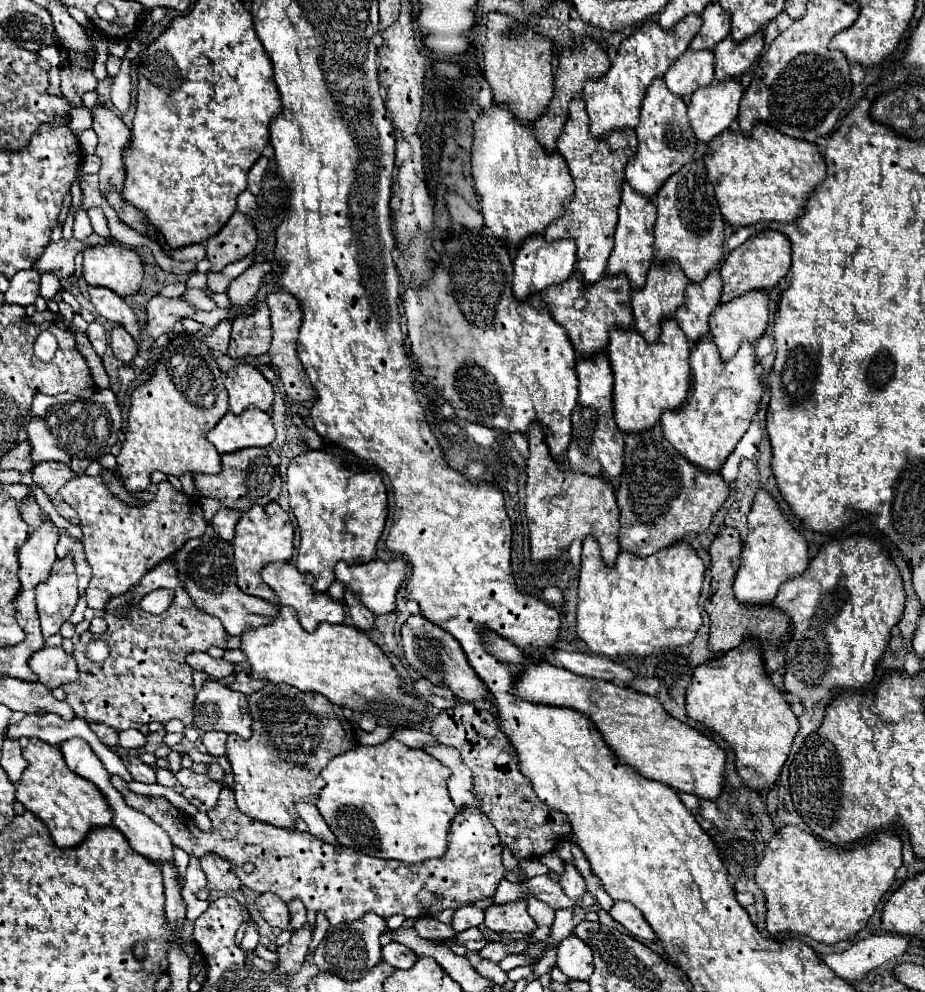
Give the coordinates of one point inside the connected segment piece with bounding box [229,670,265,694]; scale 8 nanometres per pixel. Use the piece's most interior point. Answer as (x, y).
(243, 682)

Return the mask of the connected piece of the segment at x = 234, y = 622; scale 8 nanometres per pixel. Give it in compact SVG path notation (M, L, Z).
M205 534L201 538L187 540L183 548L177 550L169 560L175 564L179 572L179 580L183 588L187 590L187 594L191 596L193 604L201 612L207 612L219 618L231 636L239 636L239 632L243 632L245 626L255 628L259 624L267 624L267 620L275 616L277 604L261 600L257 596L249 596L243 590L239 590L239 586L235 584L231 542L225 542L213 534Z

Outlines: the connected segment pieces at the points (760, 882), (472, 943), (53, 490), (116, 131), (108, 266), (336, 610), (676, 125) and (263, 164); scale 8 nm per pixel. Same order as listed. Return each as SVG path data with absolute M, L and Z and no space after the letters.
M785 826L779 828L775 838L767 844L765 856L755 870L755 884L765 894L767 920L765 930L775 936L779 932L795 932L801 936L815 938L823 944L837 944L849 936L861 932L871 914L875 912L883 894L893 886L895 872L901 868L901 840L893 832L879 834L877 840L869 844L859 844L855 848L829 848L823 846L813 834L797 828Z
M471 928L471 930L465 930L465 932L449 938L449 940L443 940L443 942L447 942L447 944L457 942L457 944L465 946L465 948L471 950L471 952L479 952L479 948L487 942L487 938L483 938L483 934L481 934L477 928Z
M39 462L39 464L33 466L31 474L33 474L33 482L51 498L53 506L59 512L63 512L65 506L61 506L63 500L59 496L59 488L67 480L71 480L75 476L75 472L71 468L67 468L67 464L59 464L59 462Z
M97 102L91 108L91 114L93 114L93 130L99 136L99 144L95 152L101 158L99 190L105 196L109 182L113 182L117 192L121 192L123 178L125 178L125 166L121 154L129 144L131 130L107 104Z
M107 240L103 246L91 246L83 252L85 260L83 260L83 278L87 280L87 284L91 286L105 286L109 290L113 290L119 296L129 296L135 294L141 286L141 260L139 254L133 248L121 246L115 240Z
M271 562L263 568L261 572L263 580L275 590L277 594L277 600L279 604L283 606L291 606L297 610L297 616L299 616L299 622L301 626L307 630L307 632L313 632L317 628L317 624L321 622L343 622L343 604L341 602L335 602L329 598L329 594L315 594L313 592L313 582L315 578L309 574L309 572L299 572L291 562Z
M655 80L655 84L651 84L651 88L647 90L641 106L641 122L635 128L635 132L639 148L625 168L625 178L635 192L653 200L659 188L667 182L667 178L671 178L675 172L679 172L679 168L683 168L687 162L693 160L693 152L697 148L697 140L695 134L691 132L687 120L687 106L683 98L671 96L663 80Z
M261 156L253 166L251 166L251 170L249 170L249 174L247 174L247 182L249 182L249 190L253 192L253 194L257 194L259 192L259 188L261 188L261 178L263 178L263 172L265 172L265 168L267 168L267 158L265 156Z

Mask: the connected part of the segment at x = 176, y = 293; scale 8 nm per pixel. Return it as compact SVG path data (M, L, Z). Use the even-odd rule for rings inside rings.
M177 282L175 284L167 285L159 295L167 298L175 298L181 296L187 289L184 282Z

